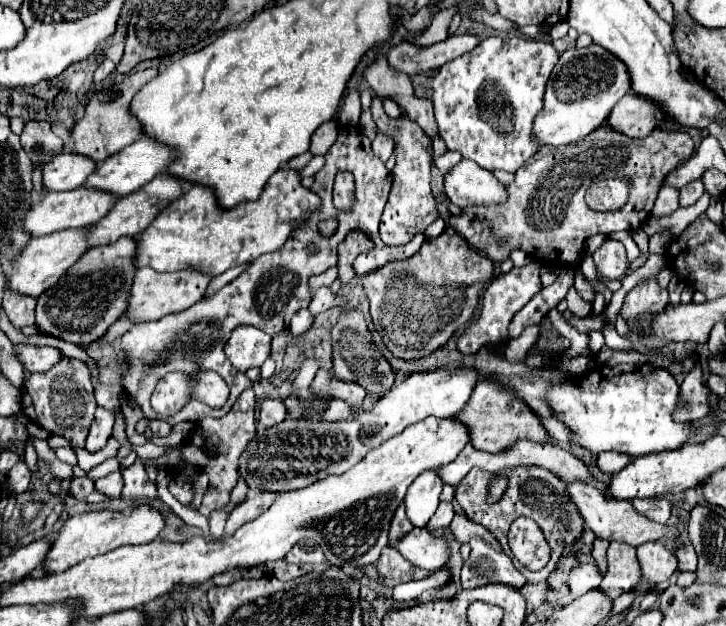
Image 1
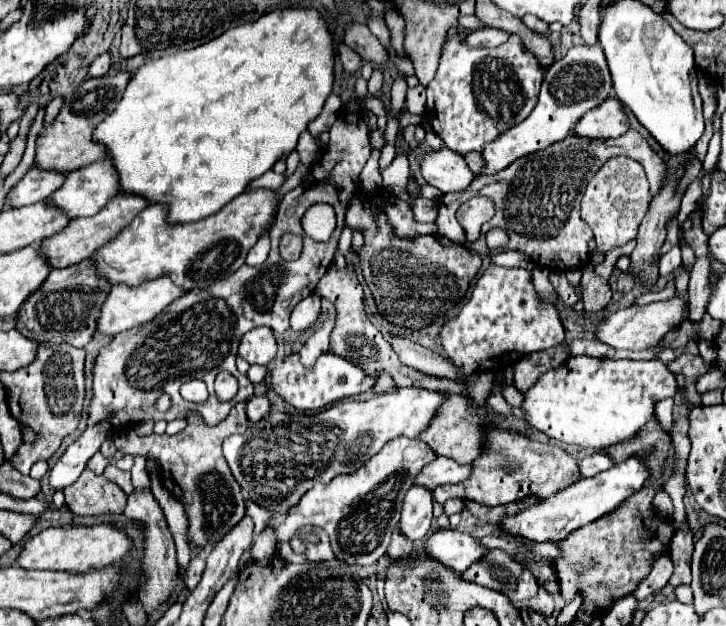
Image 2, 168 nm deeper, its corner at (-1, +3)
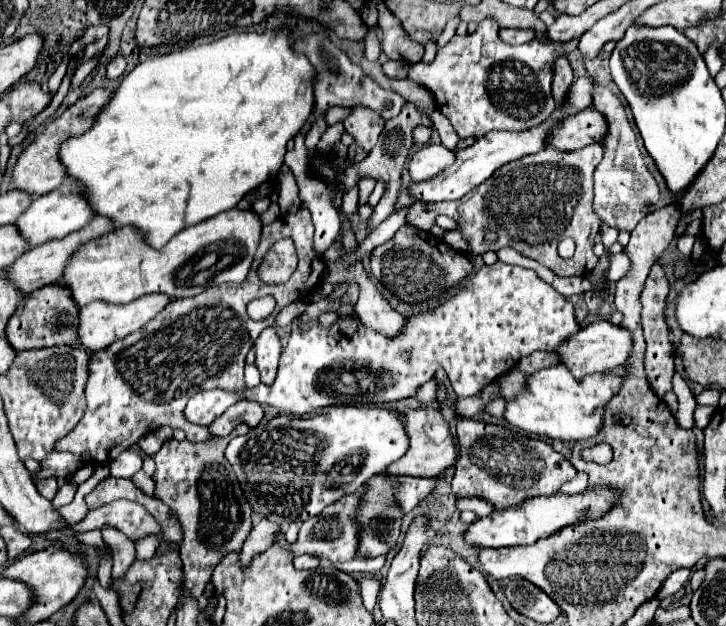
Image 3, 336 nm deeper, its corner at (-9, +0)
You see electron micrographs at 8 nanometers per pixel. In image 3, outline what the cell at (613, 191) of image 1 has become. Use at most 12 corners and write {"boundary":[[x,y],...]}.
{"boundary":[[596,88],[608,120],[594,172],[600,222],[632,232],[660,190],[624,106]]}

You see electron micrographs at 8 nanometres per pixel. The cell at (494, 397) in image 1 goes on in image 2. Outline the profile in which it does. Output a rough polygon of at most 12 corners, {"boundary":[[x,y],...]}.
{"boundary":[[450,395],[418,439],[434,455],[468,465],[478,421],[492,421],[466,397]]}

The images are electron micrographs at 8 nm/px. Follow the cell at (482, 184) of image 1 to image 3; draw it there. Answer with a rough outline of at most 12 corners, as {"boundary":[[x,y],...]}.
{"boundary":[[442,144],[420,148],[408,162],[414,182],[432,180],[454,164]]}

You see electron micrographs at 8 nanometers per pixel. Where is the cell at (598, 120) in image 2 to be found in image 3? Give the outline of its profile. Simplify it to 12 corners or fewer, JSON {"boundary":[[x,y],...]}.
{"boundary":[[594,108],[566,118],[548,138],[564,152],[602,142],[606,116]]}

